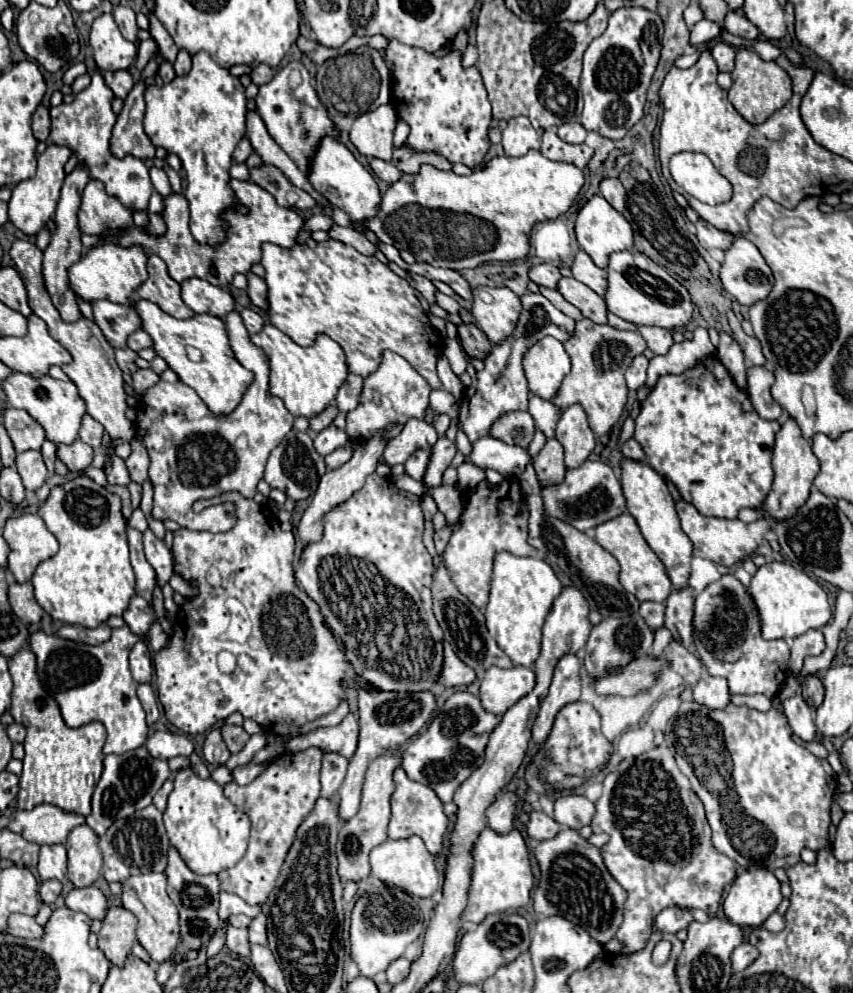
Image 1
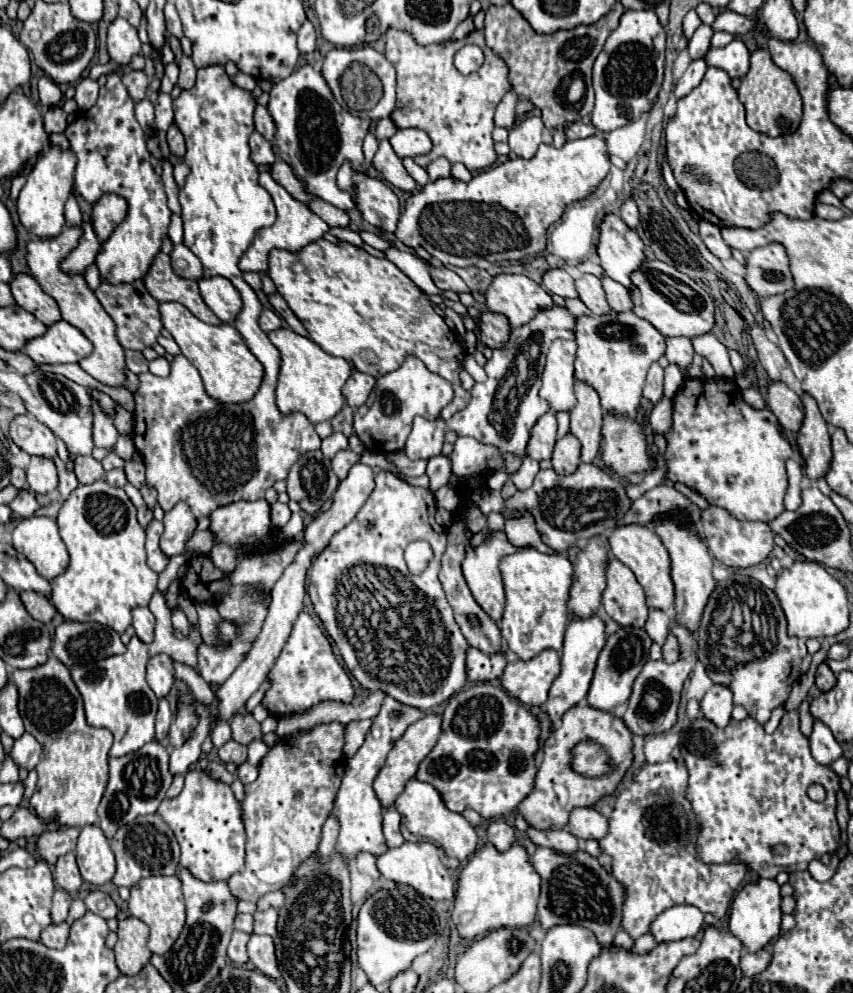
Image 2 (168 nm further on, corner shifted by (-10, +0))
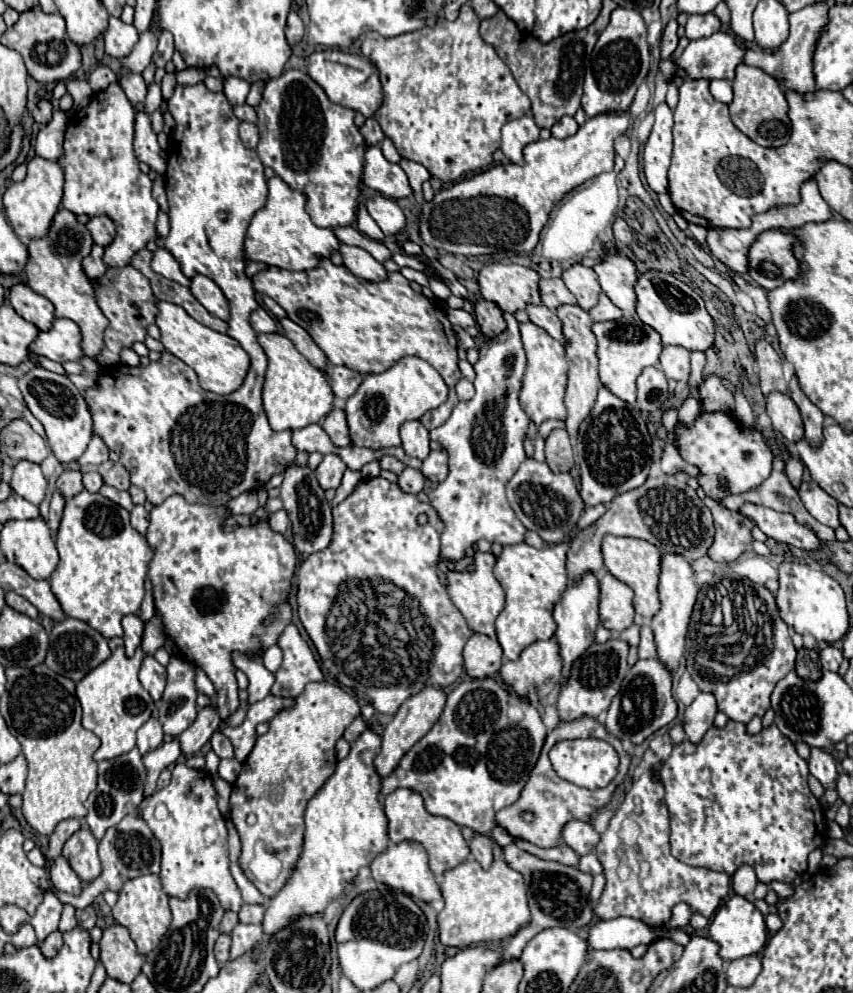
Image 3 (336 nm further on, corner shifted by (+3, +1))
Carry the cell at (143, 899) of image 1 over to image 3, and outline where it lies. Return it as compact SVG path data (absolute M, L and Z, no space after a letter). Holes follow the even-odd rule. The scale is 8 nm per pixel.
M147 874L143 878L133 878L131 882L125 882L123 890L119 892L119 900L113 906L113 918L117 920L117 924L129 930L133 942L137 944L137 952L143 956L149 954L159 944L159 940L163 938L171 924L171 910L167 900L169 898L167 894L163 894L161 880L155 874Z

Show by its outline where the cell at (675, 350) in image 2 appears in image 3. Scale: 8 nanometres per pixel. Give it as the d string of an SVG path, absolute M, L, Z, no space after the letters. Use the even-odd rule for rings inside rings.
M665 346L659 366L667 378L687 384L691 374L691 364L689 364L689 352L683 350L681 346Z

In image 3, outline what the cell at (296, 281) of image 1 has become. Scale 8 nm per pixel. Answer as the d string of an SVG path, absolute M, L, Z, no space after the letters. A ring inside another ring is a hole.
M325 258L317 268L303 270L303 272L289 272L289 270L271 266L255 274L253 284L259 294L273 298L281 308L285 308L287 316L295 324L299 324L311 334L311 338L327 354L331 364L347 366L359 374L379 374L391 368L403 356L417 356L429 362L449 386L449 398L447 398L447 410L433 410L433 414L427 414L421 418L421 424L427 430L433 430L451 416L451 410L459 402L455 394L457 368L459 368L455 332L451 330L451 322L449 320L445 322L445 314L433 302L429 302L423 294L417 294L409 286L409 280L403 274L391 272L391 282L379 282L379 286L375 286L375 282L359 282L359 278L355 278L345 266L335 266L331 260Z

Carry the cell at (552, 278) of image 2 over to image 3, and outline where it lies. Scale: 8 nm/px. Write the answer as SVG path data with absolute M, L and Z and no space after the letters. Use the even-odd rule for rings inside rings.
M561 278L543 280L539 282L539 288L541 288L541 300L549 310L557 310L563 304L577 304L575 296L569 292L569 288Z

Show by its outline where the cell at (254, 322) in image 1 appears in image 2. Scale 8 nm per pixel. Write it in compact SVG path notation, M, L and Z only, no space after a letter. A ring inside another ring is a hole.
M264 309L262 311L262 315L260 315L260 327L262 327L262 331L274 331L274 329L278 329L278 327L282 327L282 319L280 319L280 315L278 313L274 313L272 309Z

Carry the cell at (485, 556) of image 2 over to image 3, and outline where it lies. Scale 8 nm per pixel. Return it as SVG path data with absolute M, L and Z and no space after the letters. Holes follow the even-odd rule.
M475 552L475 572L449 572L447 574L447 592L453 600L453 604L461 610L461 614L465 616L469 628L473 632L485 634L489 638L495 638L495 618L499 616L499 612L505 606L505 592L501 588L501 584L497 582L497 578L493 576L493 566L495 566L495 556L483 554L483 552Z

